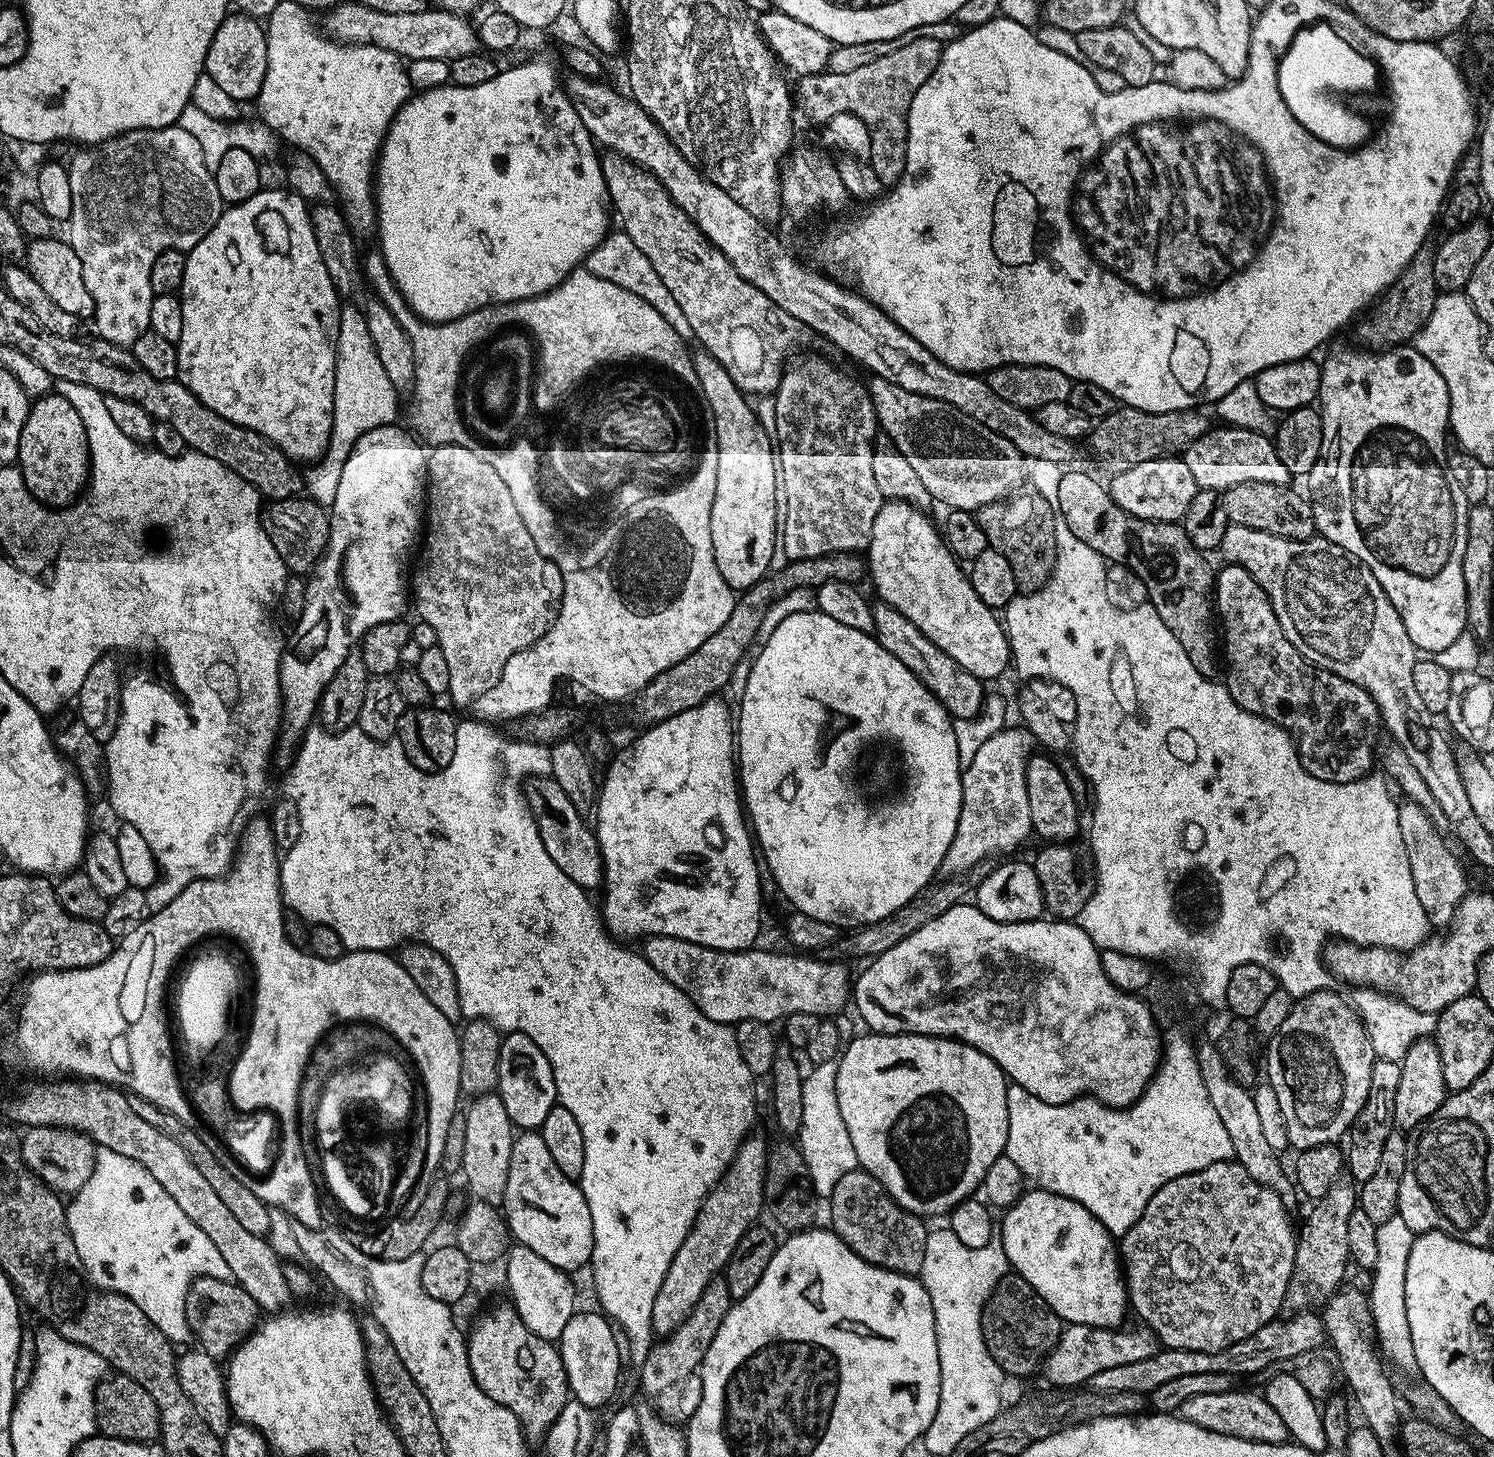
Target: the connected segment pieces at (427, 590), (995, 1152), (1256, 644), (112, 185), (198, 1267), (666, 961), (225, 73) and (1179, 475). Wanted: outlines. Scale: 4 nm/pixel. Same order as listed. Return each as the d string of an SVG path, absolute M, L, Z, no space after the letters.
M437 444L428 452L428 486L426 489L426 531L422 536L422 547L418 552L418 560L420 556L420 565L415 565L414 575L410 580L410 592L414 597L414 604L416 600L416 612L421 621L429 623L434 626L434 630L437 631L438 647L442 650L442 654L446 654L446 662L450 669L450 686L446 693L447 699L452 699L456 704L468 704L468 706L475 705L476 699L482 694L486 694L486 690L490 690L498 682L498 678L502 678L502 670L506 666L506 662L510 662L510 658L514 658L514 654L518 654L522 650L526 650L534 642L546 635L552 629L552 623L560 616L560 603L562 598L566 595L566 589L564 587L564 574L559 564L552 563L538 550L538 546L534 546L534 538L530 538L530 530L526 530L526 522L522 522L522 514L518 514L518 506L514 506L514 498L510 495L510 490L506 486L506 482L502 482L502 478L498 475L498 470L494 470L494 466L490 466L490 462L486 462L486 458L478 458L478 454L475 449L467 448L466 446L454 446L453 444Z
M865 1034L846 1044L840 1052L840 1065L838 1066L838 1078L836 1079L836 1093L838 1094L838 1110L842 1110L842 1122L846 1122L846 1130L850 1130L850 1142L854 1142L854 1154L856 1163L863 1171L870 1173L894 1198L899 1208L906 1212L912 1212L915 1216L929 1218L928 1216L940 1216L951 1213L952 1209L969 1199L972 1192L981 1187L984 1182L986 1170L1004 1155L1006 1146L1006 1134L1008 1133L1008 1093L1009 1081L1005 1073L996 1065L982 1048L975 1048L964 1044L960 1040L945 1038L943 1035L934 1036L886 1036L883 1034Z
M1230 563L1223 567L1214 576L1214 612L1222 629L1222 660L1228 663L1226 687L1234 702L1250 710L1250 714L1272 720L1290 732L1296 741L1302 766L1314 778L1345 784L1369 775L1374 768L1376 727L1379 729L1382 724L1374 698L1370 698L1362 686L1354 686L1354 682L1346 682L1346 678L1338 678L1338 674L1312 664L1288 641L1266 590L1254 582L1250 570L1242 570L1242 566Z
M179 126L170 128L143 128L142 130L130 130L115 136L109 140L104 140L100 144L81 147L72 156L72 161L66 164L70 180L71 201L73 206L70 208L70 216L66 221L66 241L73 248L81 263L82 278L85 279L86 289L90 292L93 299L93 314L91 319L96 322L95 335L99 339L119 344L121 346L131 346L143 332L150 329L150 306L152 305L152 287L150 286L150 266L154 266L154 258L166 250L173 248L179 252L187 254L193 246L199 242L204 234L212 229L218 222L218 218L225 210L225 203L218 194L215 185L213 169L207 168L202 158L202 146L198 146L198 141L186 130Z
M97 1147L94 1158L94 1170L86 1184L75 1192L67 1205L68 1225L74 1238L74 1246L78 1246L78 1258L82 1258L82 1266L91 1283L105 1292L121 1292L130 1302L134 1302L150 1318L150 1322L173 1345L180 1346L193 1339L192 1327L184 1313L186 1294L190 1286L199 1276L209 1276L219 1280L232 1280L232 1271L226 1262L221 1261L218 1250L214 1250L214 1242L206 1238L186 1214L182 1214L178 1202L162 1190L158 1178L150 1174L138 1162L116 1153Z
M649 936L643 941L642 954L646 958L646 962L650 962L650 966L654 966L654 970L658 970L658 974L665 976L674 986L678 986L678 990L682 990L682 994L686 994L698 1006L698 1010L702 1014L706 1014L706 1018L710 1018L719 1024L735 1026L741 1020L757 1020L758 1022L773 1022L783 1021L785 1016L792 1012L801 1012L802 1014L814 1014L817 1018L828 1018L833 1014L843 1013L846 1006L844 1003L849 1003L850 997L854 992L854 980L848 972L840 964L827 964L826 961L820 960L824 958L813 958L808 954L796 954L792 956L779 956L776 952L763 952L760 946L745 948L742 952L723 952L722 950L714 950L706 946L698 946L694 942L686 942L682 938L670 938L669 936Z
M229 14L218 26L204 59L204 72L208 73L226 94L237 102L255 101L266 74L266 28L257 17Z
M1163 456L1150 462L1138 462L1129 468L1121 468L1115 473L1112 484L1107 485L1108 493L1126 514L1143 520L1156 520L1160 524L1175 524L1183 521L1190 502L1198 490L1190 466L1180 456Z

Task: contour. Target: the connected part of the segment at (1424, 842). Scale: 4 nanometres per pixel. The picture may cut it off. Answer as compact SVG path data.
M1404 802L1399 805L1398 830L1402 833L1402 846L1406 846L1406 858L1410 858L1410 874L1414 882L1414 891L1418 893L1418 904L1422 906L1422 910L1426 910L1426 918L1433 929L1447 929L1458 906L1470 891L1468 880L1464 877L1464 868L1460 865L1461 857L1451 852L1445 833L1440 832L1434 826L1429 814L1426 814L1423 808L1417 804Z

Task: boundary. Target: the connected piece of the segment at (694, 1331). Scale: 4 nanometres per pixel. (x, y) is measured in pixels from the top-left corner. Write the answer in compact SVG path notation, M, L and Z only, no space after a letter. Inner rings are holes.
M724 1279L712 1280L710 1286L702 1290L702 1298L698 1298L694 1310L690 1310L690 1314L669 1336L657 1339L648 1352L646 1362L639 1365L640 1384L648 1395L645 1396L647 1403L677 1426L683 1425L694 1414L694 1410L698 1410L699 1391L695 1387L688 1388L688 1383L691 1380L693 1383L694 1377L705 1363L704 1355L711 1350L715 1340L717 1343L724 1319L733 1303Z

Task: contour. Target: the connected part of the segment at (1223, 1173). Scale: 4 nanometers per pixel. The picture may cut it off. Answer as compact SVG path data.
M1232 1158L1214 1162L1202 1170L1182 1174L1166 1182L1166 1186L1162 1186L1154 1194L1154 1198L1150 1198L1138 1222L1134 1222L1128 1233L1118 1240L1118 1255L1122 1261L1122 1275L1126 1281L1130 1308L1133 1313L1137 1312L1140 1315L1139 1323L1149 1328L1165 1349L1216 1352L1232 1343L1250 1338L1260 1327L1275 1321L1281 1315L1284 1306L1284 1295L1288 1289L1290 1274L1294 1270L1294 1254L1298 1239L1297 1229L1292 1229L1292 1220L1288 1217L1287 1211L1289 1212L1289 1209L1275 1190L1262 1186L1254 1178L1250 1178L1250 1174L1246 1174L1243 1166Z

